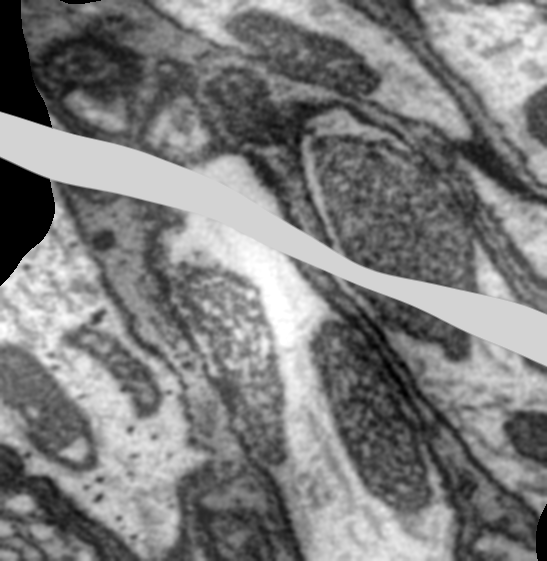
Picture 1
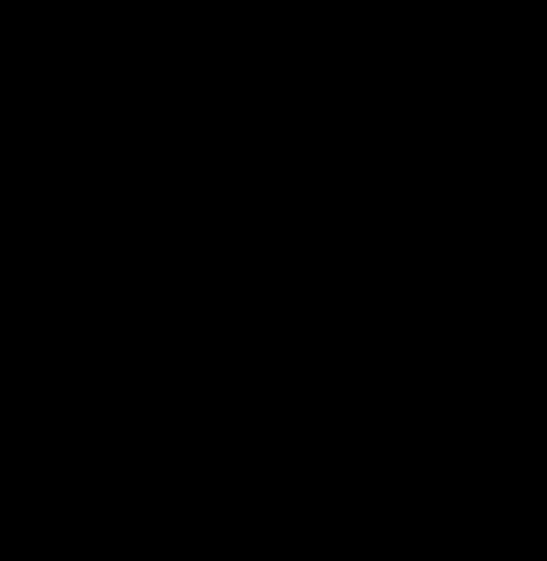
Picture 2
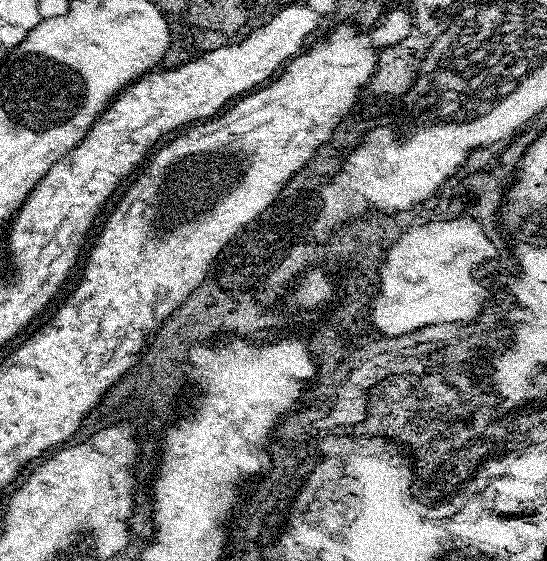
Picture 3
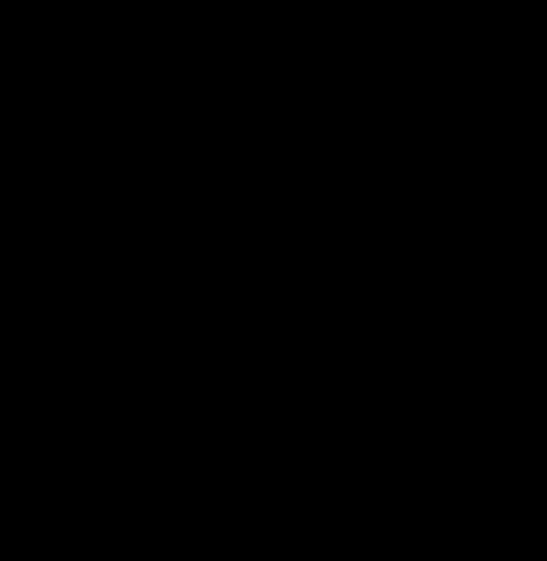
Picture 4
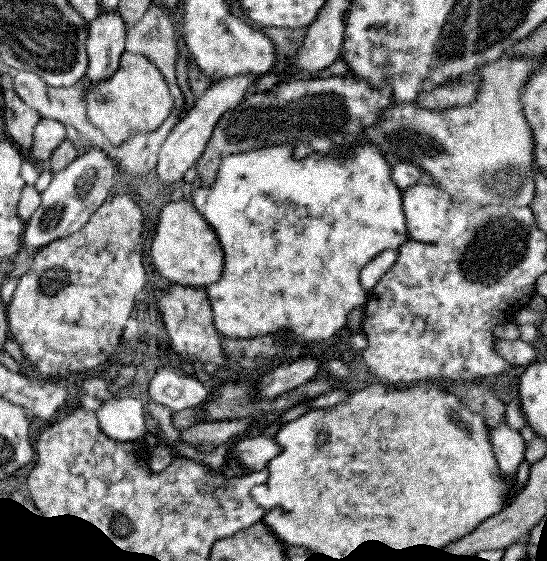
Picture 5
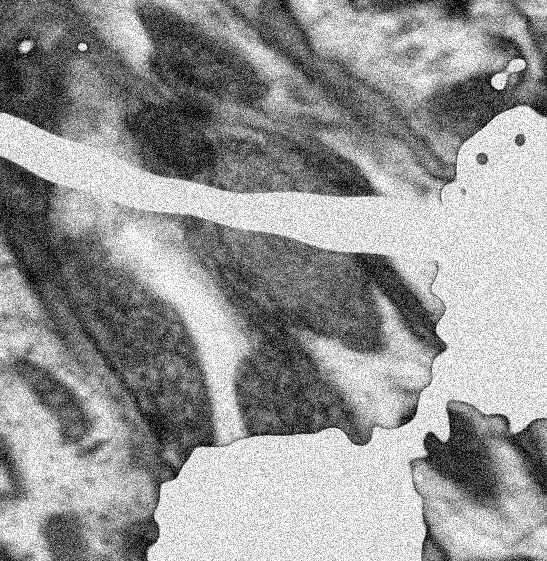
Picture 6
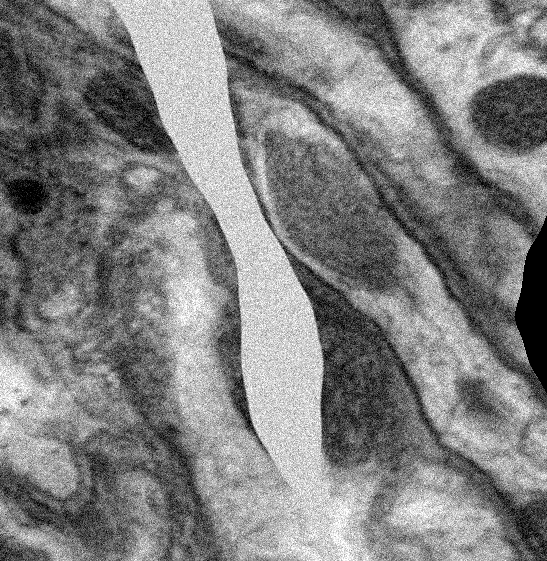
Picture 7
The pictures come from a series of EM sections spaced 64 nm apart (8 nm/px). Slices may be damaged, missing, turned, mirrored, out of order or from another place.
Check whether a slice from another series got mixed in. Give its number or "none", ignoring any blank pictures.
5

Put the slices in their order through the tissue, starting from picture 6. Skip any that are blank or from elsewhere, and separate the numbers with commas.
6, 1, 7, 3

